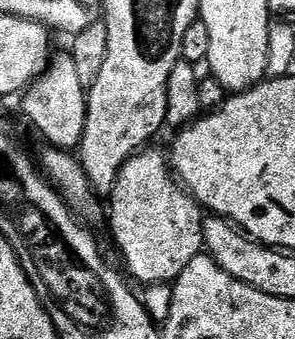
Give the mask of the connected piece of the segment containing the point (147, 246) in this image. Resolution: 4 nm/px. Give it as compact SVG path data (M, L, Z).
M141 149L132 155L122 165L118 173L118 181L114 181L114 189L110 196L110 223L112 219L112 239L128 266L127 274L140 282L140 285L150 283L173 284L176 278L205 250L204 245L204 220L202 208L183 186L174 178L167 154L153 149Z

